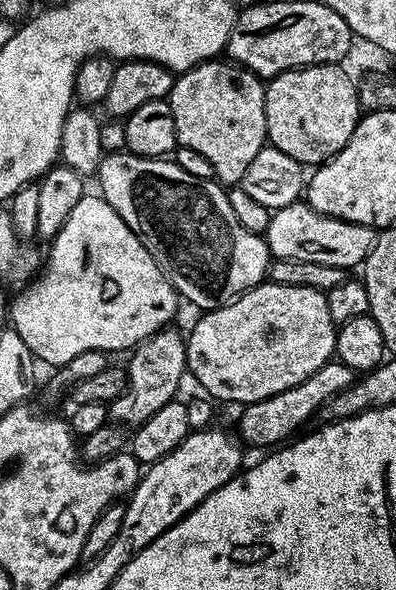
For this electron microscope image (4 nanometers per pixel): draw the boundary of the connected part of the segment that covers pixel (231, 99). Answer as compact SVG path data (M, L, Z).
M211 59L202 61L199 65L194 65L191 69L187 69L185 73L177 74L174 78L174 86L169 95L169 103L172 107L172 119L176 119L176 135L178 136L178 145L183 149L191 149L192 151L200 151L200 155L204 155L204 159L208 159L208 163L212 163L212 171L214 177L217 178L223 186L237 186L244 179L244 173L248 171L252 161L256 159L256 155L260 155L260 151L265 149L268 144L266 136L266 85L263 78L257 77L250 69L245 69L243 65L235 65L229 59Z

